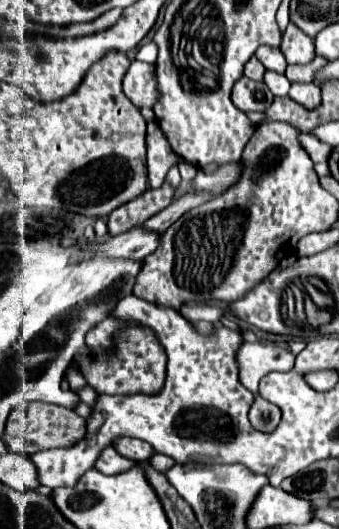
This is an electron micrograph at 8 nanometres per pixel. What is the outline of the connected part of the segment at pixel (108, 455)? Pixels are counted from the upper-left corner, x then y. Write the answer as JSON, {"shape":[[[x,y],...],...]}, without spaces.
{"shape":[[[113,446],[105,448],[99,456],[99,460],[95,462],[95,468],[103,474],[123,474],[127,470],[131,470],[137,462],[129,460],[129,458],[123,458]]]}

